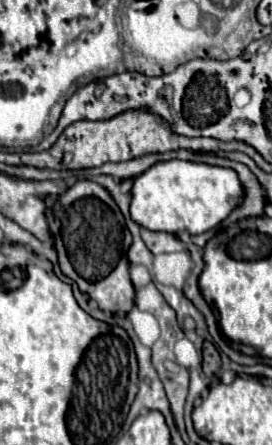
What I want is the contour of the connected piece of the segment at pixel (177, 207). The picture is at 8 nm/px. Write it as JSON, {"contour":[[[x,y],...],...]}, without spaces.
{"contour":[[[171,159],[153,165],[133,183],[131,217],[151,231],[187,231],[189,235],[205,233],[225,221],[245,195],[245,187],[233,169]]]}

